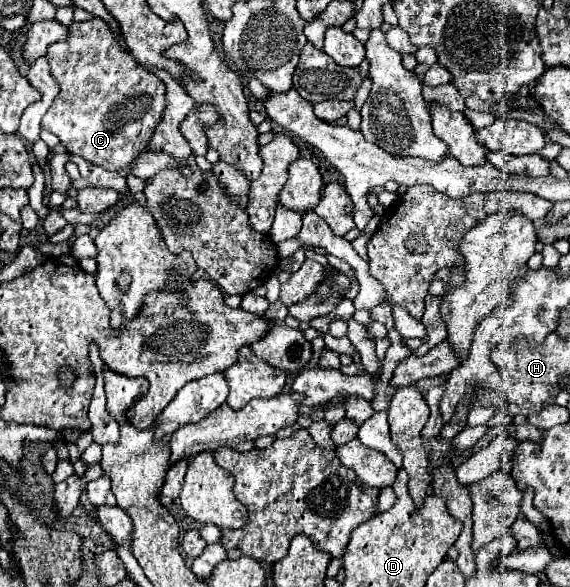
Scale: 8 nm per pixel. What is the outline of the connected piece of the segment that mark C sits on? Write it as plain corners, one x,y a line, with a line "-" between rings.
101,18
73,22
69,26
69,36
49,46
47,60
61,92
43,116
41,124
61,140
67,152
83,156
87,162
105,170
125,168
125,164
133,162
133,156
145,152
145,144
149,144
149,136
153,134
153,128
165,108
165,84
161,84
161,80
149,70
137,66
131,52
119,44

